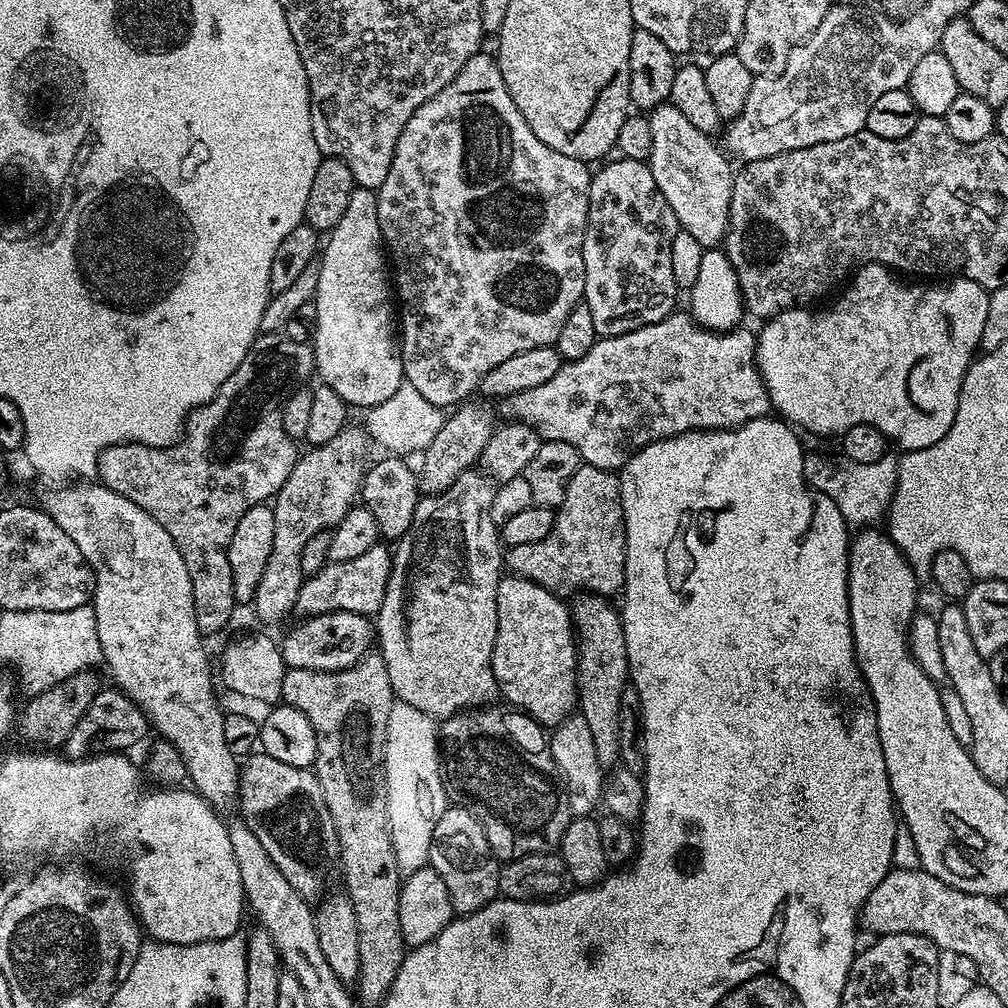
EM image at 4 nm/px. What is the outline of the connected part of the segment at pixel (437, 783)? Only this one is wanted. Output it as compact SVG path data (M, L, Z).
M393 703L390 710L390 722L386 730L384 747L384 773L386 774L386 806L392 827L394 854L401 873L407 874L428 864L430 846L434 838L434 826L438 818L450 806L444 783L440 777L440 750L438 747L438 724L433 717L422 710L414 710L409 704Z

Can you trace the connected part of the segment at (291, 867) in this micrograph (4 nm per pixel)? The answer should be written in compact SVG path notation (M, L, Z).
M252 754L247 757L248 765L239 769L240 790L238 793L239 819L262 842L266 854L282 870L286 882L303 900L316 902L325 895L328 871L337 867L340 854L340 843L326 806L322 798L322 786L315 771L286 766L278 758L263 754Z

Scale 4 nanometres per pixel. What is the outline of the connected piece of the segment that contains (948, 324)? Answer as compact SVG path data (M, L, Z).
M865 264L856 269L850 280L852 285L837 298L833 308L828 308L825 312L811 312L813 309L808 306L787 308L765 323L768 325L756 336L756 365L764 380L768 397L772 399L773 409L787 423L800 430L805 428L816 436L833 438L843 436L846 430L850 430L850 426L873 424L882 430L888 441L895 447L897 444L904 452L917 452L926 446L934 446L934 442L941 438L946 438L946 430L950 430L950 425L954 423L954 414L958 414L958 394L962 390L962 378L966 378L966 370L972 365L980 347L982 330L986 327L990 292L978 282L963 278L952 278L947 282L912 282L916 284L903 284L899 279L903 280L894 274L893 269L883 264Z

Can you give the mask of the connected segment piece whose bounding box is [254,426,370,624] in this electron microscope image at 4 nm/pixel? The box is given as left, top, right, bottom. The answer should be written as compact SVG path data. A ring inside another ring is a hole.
M349 426L344 428L330 442L309 447L308 453L297 459L294 470L290 470L290 478L280 487L280 491L274 497L274 547L270 549L270 559L266 562L266 571L262 573L262 582L258 582L256 599L256 616L265 620L268 624L276 624L289 611L296 607L296 599L300 588L305 582L304 571L302 570L302 549L306 542L314 538L319 532L331 530L357 503L360 487L364 481L366 463L364 459L368 456L370 449L370 437L363 427Z

